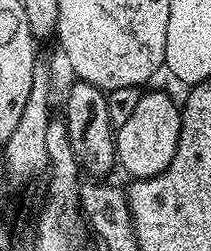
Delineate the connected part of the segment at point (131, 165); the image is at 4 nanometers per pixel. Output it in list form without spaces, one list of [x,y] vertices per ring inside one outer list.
[[[142,92],[135,111],[116,130],[117,164],[130,173],[130,178],[140,179],[159,175],[171,163],[175,147],[179,143],[181,109],[165,93]]]

